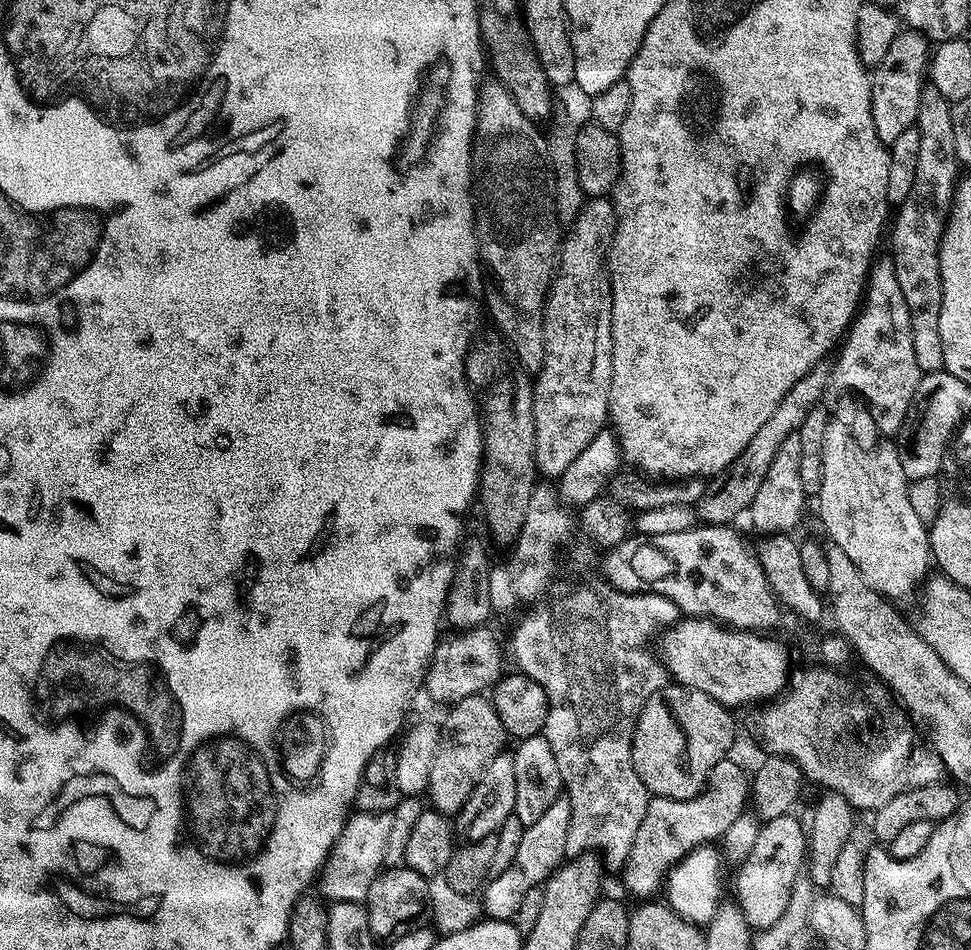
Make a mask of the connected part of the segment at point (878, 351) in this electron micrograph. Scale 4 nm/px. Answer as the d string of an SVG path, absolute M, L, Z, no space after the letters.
M879 259L873 265L862 307L843 339L839 352L836 365L833 363L830 368L831 391L853 392L861 396L868 403L868 412L877 430L895 437L910 410L910 402L918 390L922 373L918 362L914 362L910 310L906 310L906 298L902 298L902 286L898 286L891 259Z

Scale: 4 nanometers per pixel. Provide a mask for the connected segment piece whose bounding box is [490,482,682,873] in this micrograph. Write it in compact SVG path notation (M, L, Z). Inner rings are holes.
M546 482L539 483L531 491L526 518L523 519L523 524L511 543L512 550L506 558L492 564L490 602L497 613L512 612L515 608L525 608L524 618L517 622L516 629L512 632L511 655L514 660L524 660L524 656L528 656L528 660L524 660L524 667L519 671L523 672L525 676L532 672L530 678L534 678L540 683L542 690L546 690L548 695L548 713L546 714L542 735L546 738L546 742L550 742L550 750L554 750L554 759L558 761L558 770L564 783L563 791L572 807L570 810L570 830L566 834L564 855L568 858L580 858L585 854L598 854L603 867L607 871L609 868L610 871L619 873L628 860L630 846L634 846L634 834L638 834L638 826L642 826L642 818L646 818L646 806L650 799L648 787L642 782L642 778L638 778L638 774L634 770L634 758L632 757L634 730L638 718L642 714L642 706L646 706L650 694L662 690L670 680L668 669L660 656L656 657L655 660L636 660L636 655L648 656L648 653L653 650L650 647L651 640L656 635L659 637L665 630L671 629L681 619L682 613L679 608L674 606L674 602L670 602L665 596L658 596L655 592L619 592L613 584L609 583L599 572L602 564L599 549L587 537L587 533L580 525L575 511L565 502L557 487L553 485L550 487L544 483ZM532 656L556 656L556 660L532 660ZM580 664L584 664L584 668L588 668L588 664L592 664L592 668L600 668L600 672L596 672L596 676L592 676L592 680L588 680L588 676L584 676L584 680L580 680ZM632 664L636 664L636 672L620 672L620 668L632 668Z

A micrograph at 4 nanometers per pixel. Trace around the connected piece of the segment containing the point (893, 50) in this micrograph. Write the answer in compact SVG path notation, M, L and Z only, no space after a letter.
M902 30L890 42L886 58L875 65L872 78L872 117L874 130L883 144L891 145L916 123L920 109L920 96L926 87L926 73L930 59L930 42L921 32Z

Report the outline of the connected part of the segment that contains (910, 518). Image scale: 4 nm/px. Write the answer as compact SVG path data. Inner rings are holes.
M836 418L828 421L826 442L822 442L822 486L818 493L820 520L831 543L840 547L846 558L854 562L866 584L885 599L899 600L910 595L920 583L921 587L929 575L930 532L910 506L910 482L902 470L899 451L888 444L872 444L867 448L863 438L856 436L859 428L856 420L849 424Z

